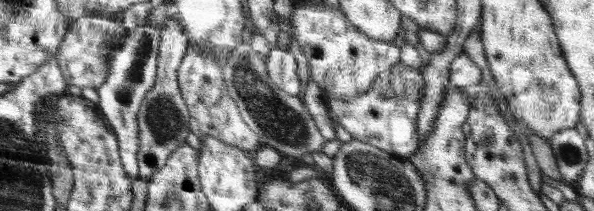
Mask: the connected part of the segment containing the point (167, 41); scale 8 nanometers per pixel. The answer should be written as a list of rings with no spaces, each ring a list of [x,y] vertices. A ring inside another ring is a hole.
[[[168,18],[168,21],[164,22],[164,26],[162,26],[160,43],[158,43],[157,71],[153,89],[142,101],[137,115],[139,177],[145,180],[150,179],[152,174],[164,166],[168,156],[186,142],[186,137],[190,133],[188,125],[190,115],[185,101],[182,100],[177,81],[178,66],[186,53],[188,44],[188,38],[184,34],[184,28],[180,26],[180,22],[174,18]]]

